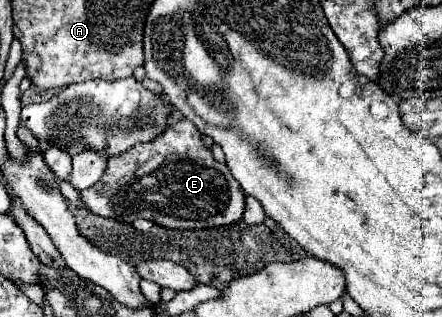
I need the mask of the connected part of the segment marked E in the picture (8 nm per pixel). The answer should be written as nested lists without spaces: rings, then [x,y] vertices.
[[[187,119],[177,121],[171,125],[161,137],[151,143],[141,143],[123,153],[121,157],[111,157],[107,163],[107,171],[103,173],[101,181],[93,187],[81,191],[81,199],[85,207],[101,217],[111,217],[117,221],[133,223],[135,219],[143,217],[153,221],[155,225],[167,229],[211,229],[239,223],[243,217],[245,207],[245,193],[241,185],[231,175],[229,167],[217,163],[211,155],[211,149],[203,145],[203,135],[197,127],[193,127]]]

